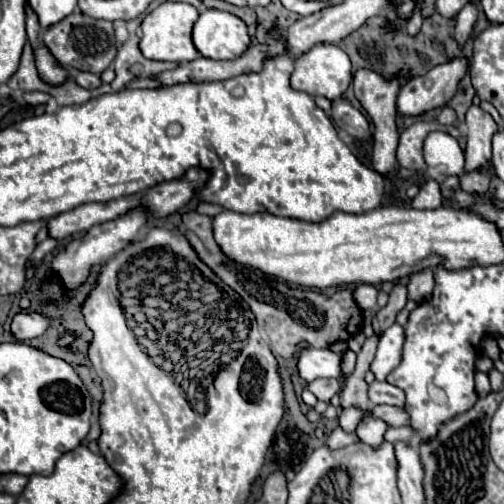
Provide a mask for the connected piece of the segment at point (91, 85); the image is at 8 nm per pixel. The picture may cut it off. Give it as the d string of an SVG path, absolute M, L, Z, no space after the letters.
M87 71L79 73L75 81L77 81L77 85L79 85L79 87L83 87L83 89L97 89L97 87L101 85L101 79L99 79L97 75L87 73Z

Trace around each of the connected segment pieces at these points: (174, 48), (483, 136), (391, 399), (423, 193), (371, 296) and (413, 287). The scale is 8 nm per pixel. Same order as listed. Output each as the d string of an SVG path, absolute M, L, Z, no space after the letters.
M175 1L161 3L141 23L141 31L143 31L143 35L139 39L141 53L147 59L155 59L155 61L183 63L183 61L197 59L199 53L195 51L195 47L191 43L191 27L193 27L197 17L199 17L197 9L193 5L189 5L189 3L175 3Z
M481 107L467 111L467 145L465 145L465 171L477 171L491 161L491 135L497 131L493 117Z
M373 381L369 385L367 393L369 393L371 405L397 405L397 407L403 407L403 391L399 391L397 387L391 387L389 383Z
M427 179L415 199L411 201L413 209L437 209L443 205L443 199L439 195L439 183L435 179Z
M359 283L353 289L353 299L355 303L363 309L363 311L371 311L377 307L377 289L373 285L367 283Z
M421 269L421 271L409 275L407 293L409 293L411 301L421 303L423 299L431 297L431 291L433 291L433 271L431 269Z

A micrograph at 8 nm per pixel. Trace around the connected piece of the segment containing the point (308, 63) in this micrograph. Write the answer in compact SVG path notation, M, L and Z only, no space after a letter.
M319 43L295 59L291 87L313 97L323 95L333 101L347 91L351 79L351 63L345 51L331 43Z

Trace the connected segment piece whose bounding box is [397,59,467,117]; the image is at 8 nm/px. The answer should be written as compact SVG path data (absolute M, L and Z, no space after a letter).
M453 59L451 63L431 69L427 75L409 81L397 97L399 115L421 115L429 109L443 107L457 91L457 83L467 71L465 59Z

